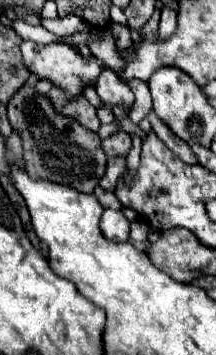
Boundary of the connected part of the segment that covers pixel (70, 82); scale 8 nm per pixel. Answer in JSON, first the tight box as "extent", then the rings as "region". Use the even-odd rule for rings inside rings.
{"extent":[21,42,103,98],"region":[[[23,42],[21,52],[25,56],[25,66],[33,74],[39,74],[39,78],[49,78],[55,86],[63,88],[69,98],[81,94],[83,86],[95,86],[97,76],[99,76],[101,66],[103,66],[103,62],[97,60],[95,56],[83,58],[79,48],[73,48],[73,46],[67,46],[61,42],[53,42],[53,44],[45,44],[45,46],[35,44],[35,42]]]}

